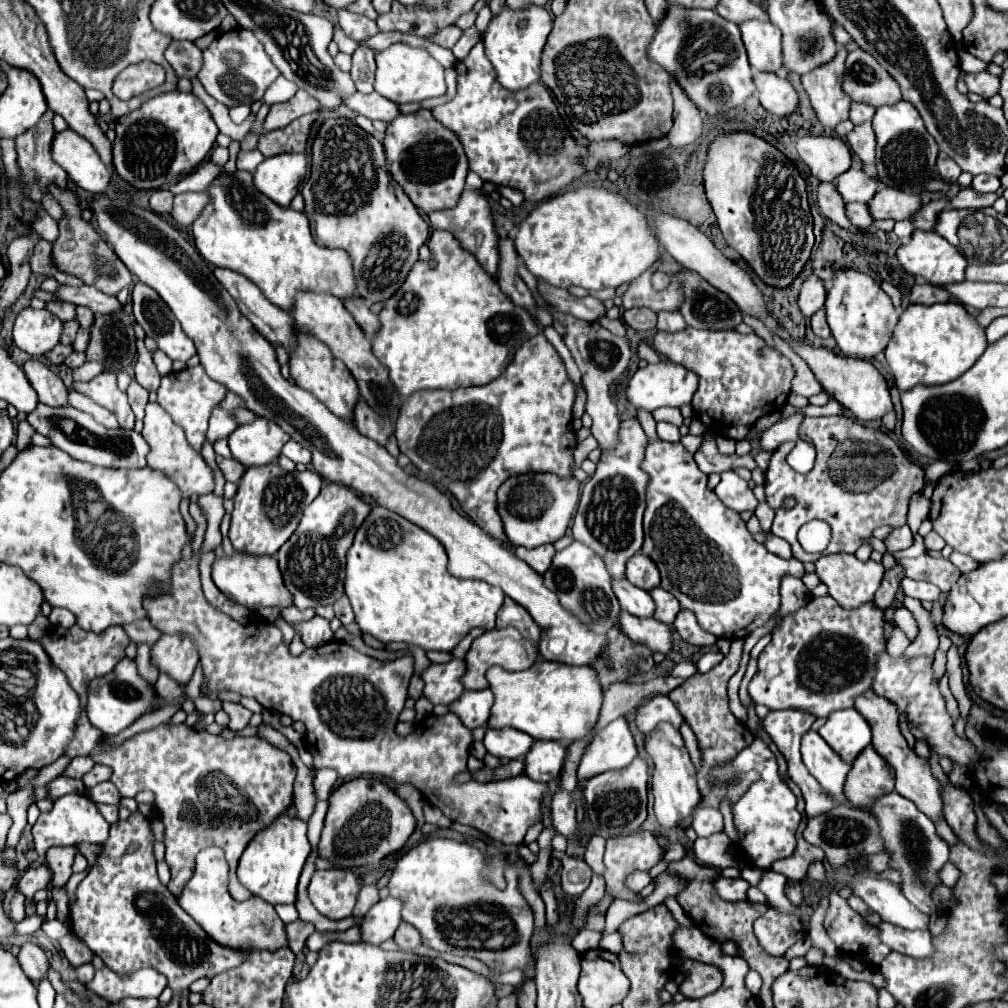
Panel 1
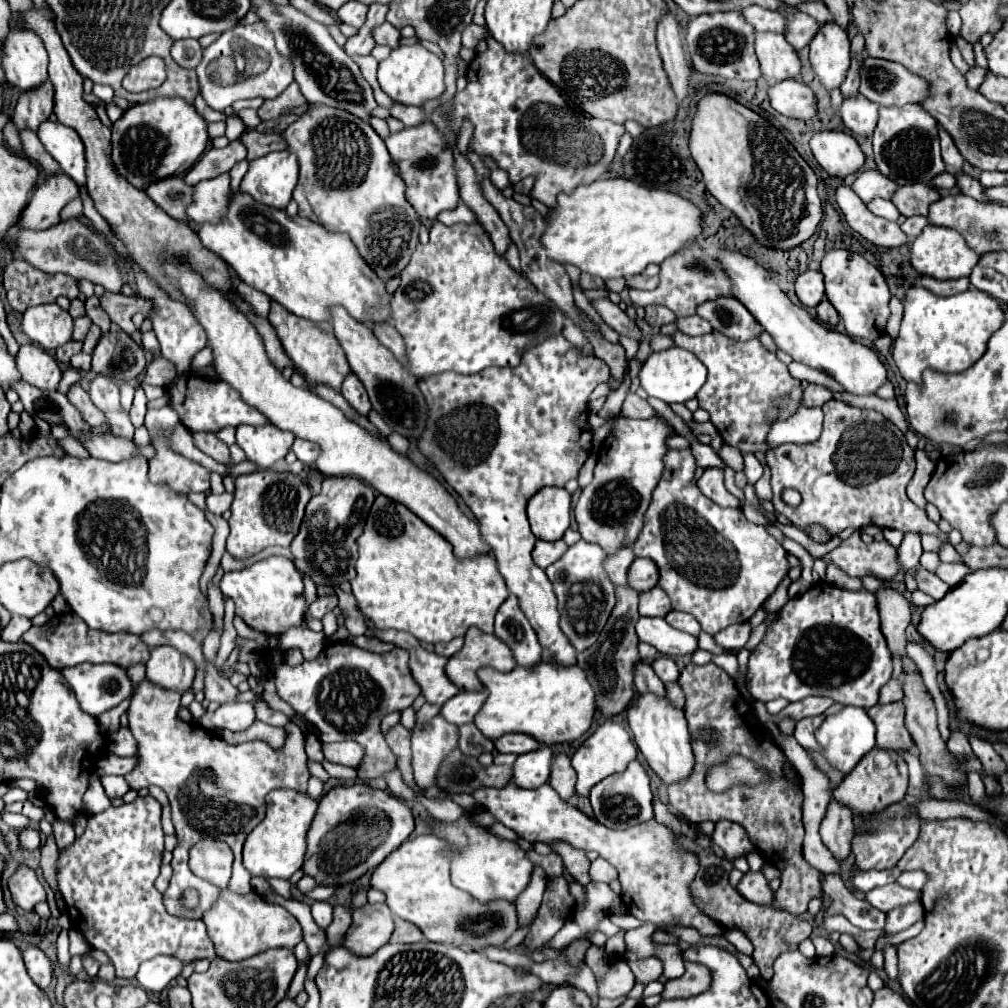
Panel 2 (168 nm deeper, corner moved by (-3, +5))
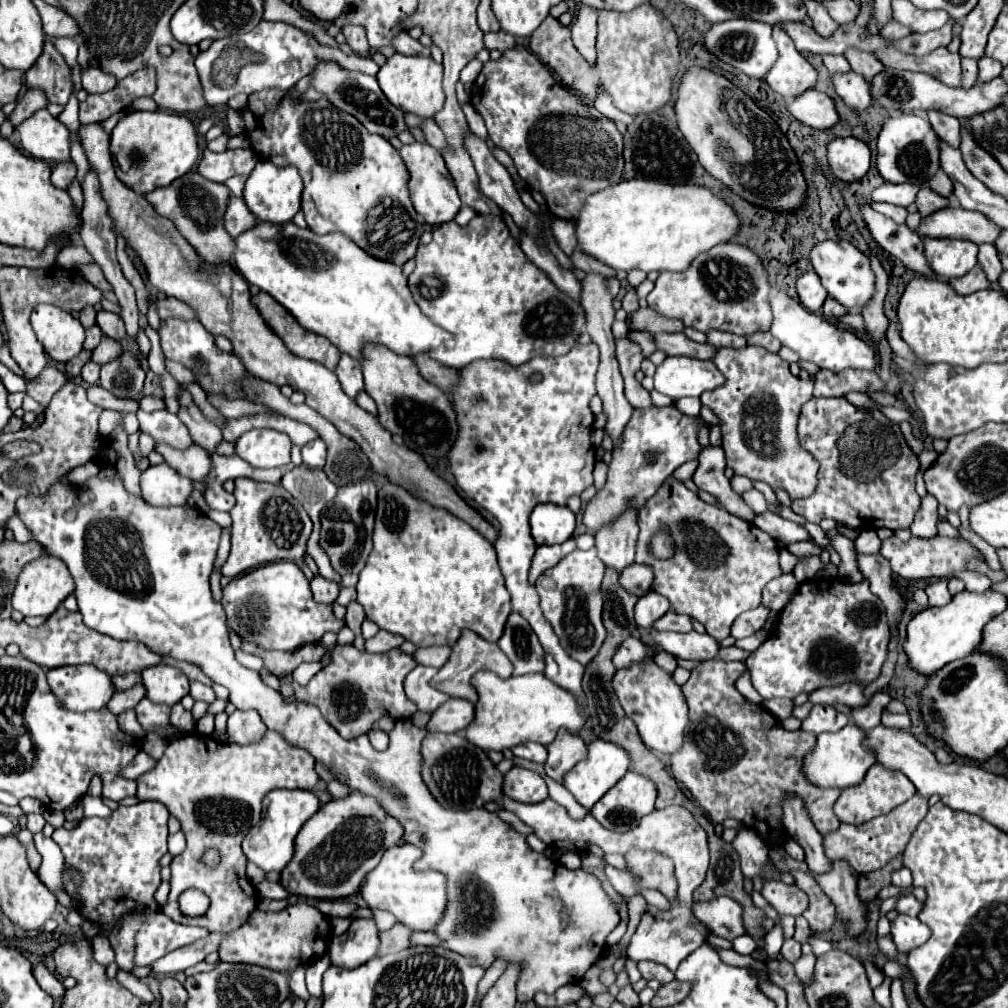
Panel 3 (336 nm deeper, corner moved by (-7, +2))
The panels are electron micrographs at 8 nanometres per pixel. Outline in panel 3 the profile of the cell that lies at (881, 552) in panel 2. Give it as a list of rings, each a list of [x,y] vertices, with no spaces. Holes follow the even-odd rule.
[[[889,537],[883,541],[879,553],[889,561],[893,575],[897,579],[917,581],[917,579],[931,579],[931,577],[949,577],[949,573],[965,569],[967,557],[971,557],[975,551],[977,549],[971,543],[967,543],[967,541],[959,543],[959,541],[947,539],[947,537],[933,537],[933,539],[911,537],[907,543],[899,541],[897,537]]]

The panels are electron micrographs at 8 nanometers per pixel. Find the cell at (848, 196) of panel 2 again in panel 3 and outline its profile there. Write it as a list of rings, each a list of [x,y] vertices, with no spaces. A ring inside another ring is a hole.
[[[861,205],[859,211],[871,231],[871,237],[881,249],[903,261],[909,269],[923,273],[925,277],[933,277],[933,271],[923,255],[923,239],[913,229],[909,229],[905,223],[899,225],[893,219],[879,215],[869,205]]]

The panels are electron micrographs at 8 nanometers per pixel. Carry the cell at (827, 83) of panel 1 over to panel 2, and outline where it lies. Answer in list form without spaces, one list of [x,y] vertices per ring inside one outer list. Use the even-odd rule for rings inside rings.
[[[835,22],[819,24],[817,34],[809,42],[809,60],[813,64],[815,74],[819,76],[821,84],[827,90],[833,90],[833,88],[841,86],[841,82],[845,80],[845,72],[849,68],[849,36],[847,36],[847,32],[843,32]]]

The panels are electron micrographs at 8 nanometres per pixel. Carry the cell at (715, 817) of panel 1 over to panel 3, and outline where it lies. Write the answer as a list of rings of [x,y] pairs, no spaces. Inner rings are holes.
[[[739,827],[737,829],[737,837],[733,839],[733,849],[741,859],[741,871],[745,877],[753,879],[753,877],[763,877],[761,867],[767,863],[769,859],[769,845],[763,841],[763,837],[759,837],[757,831],[747,829],[747,827]]]

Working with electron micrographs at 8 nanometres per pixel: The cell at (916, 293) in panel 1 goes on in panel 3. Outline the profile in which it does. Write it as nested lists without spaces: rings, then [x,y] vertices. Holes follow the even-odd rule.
[[[973,267],[967,275],[959,277],[959,279],[949,279],[949,285],[961,293],[961,295],[967,295],[967,293],[973,293],[973,291],[979,291],[979,289],[985,289],[989,287],[989,281],[985,277],[985,273],[979,269],[979,267]]]

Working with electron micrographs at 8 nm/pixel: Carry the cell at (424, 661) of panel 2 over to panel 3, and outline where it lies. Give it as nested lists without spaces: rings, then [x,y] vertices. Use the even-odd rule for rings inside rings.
[[[417,665],[405,679],[405,693],[407,697],[411,697],[411,701],[417,705],[419,711],[433,713],[437,707],[441,707],[449,699],[449,695],[431,687],[429,683],[437,671],[439,671],[437,667]]]

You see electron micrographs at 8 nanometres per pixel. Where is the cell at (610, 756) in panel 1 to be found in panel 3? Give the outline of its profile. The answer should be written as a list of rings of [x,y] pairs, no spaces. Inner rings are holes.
[[[595,739],[589,743],[589,753],[587,759],[579,761],[563,779],[563,785],[567,787],[567,791],[571,791],[571,795],[585,807],[591,809],[627,771],[631,765],[631,757],[627,755],[627,751],[623,747],[619,747],[617,743],[611,741],[603,741],[603,739]]]

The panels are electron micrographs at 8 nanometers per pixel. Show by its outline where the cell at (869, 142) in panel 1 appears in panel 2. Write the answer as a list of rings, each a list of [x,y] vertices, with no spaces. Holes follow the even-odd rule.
[[[855,94],[849,98],[843,98],[843,104],[839,106],[839,114],[843,118],[843,124],[861,136],[871,136],[877,124],[877,110],[879,106],[871,100],[867,100],[863,94]]]

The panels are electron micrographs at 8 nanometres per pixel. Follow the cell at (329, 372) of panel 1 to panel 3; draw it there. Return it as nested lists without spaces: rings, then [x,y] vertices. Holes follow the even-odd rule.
[[[261,291],[259,295],[253,297],[253,303],[259,309],[259,313],[263,315],[265,323],[283,339],[287,349],[291,349],[295,355],[299,355],[303,359],[321,363],[329,371],[335,371],[335,367],[341,359],[339,347],[335,347],[323,335],[303,329],[297,323],[297,319],[283,305],[279,305],[271,295]]]

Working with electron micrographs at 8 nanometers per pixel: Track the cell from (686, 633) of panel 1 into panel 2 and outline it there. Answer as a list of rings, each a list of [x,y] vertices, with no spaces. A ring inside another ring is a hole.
[[[671,610],[671,612],[665,616],[665,620],[667,620],[673,628],[677,628],[677,630],[681,630],[681,632],[687,632],[687,634],[693,634],[693,636],[697,636],[697,634],[701,632],[699,622],[697,622],[691,614]]]

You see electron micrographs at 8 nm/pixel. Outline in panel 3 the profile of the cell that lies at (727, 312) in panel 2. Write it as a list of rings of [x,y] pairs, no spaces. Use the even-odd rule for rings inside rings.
[[[755,331],[755,335],[747,335],[747,343],[749,345],[761,345],[773,353],[777,353],[781,349],[781,343],[769,331]]]

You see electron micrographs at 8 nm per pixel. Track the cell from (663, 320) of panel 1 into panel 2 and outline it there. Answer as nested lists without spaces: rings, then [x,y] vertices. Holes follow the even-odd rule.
[[[689,316],[689,318],[679,318],[677,320],[677,326],[681,332],[685,334],[691,334],[691,336],[699,336],[699,334],[709,334],[713,332],[711,324],[699,316]]]

